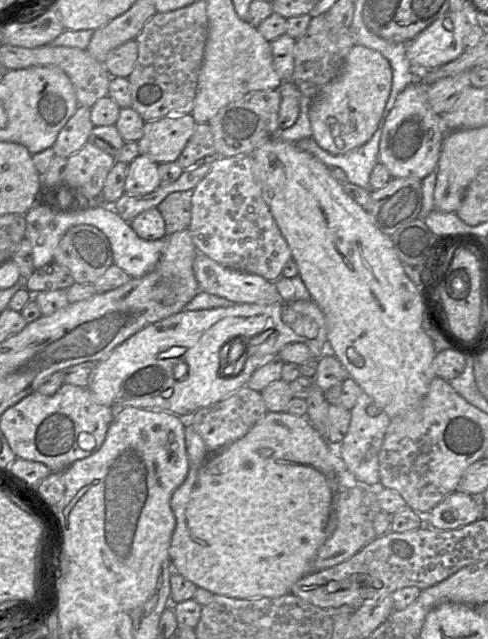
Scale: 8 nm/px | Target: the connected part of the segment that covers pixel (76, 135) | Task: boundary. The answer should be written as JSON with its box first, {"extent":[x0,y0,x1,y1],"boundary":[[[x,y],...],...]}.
{"extent":[52,105,93,159],"boundary":[[[79,105],[52,146],[55,156],[68,159],[69,156],[78,152],[88,142],[93,127],[91,108]]]}

